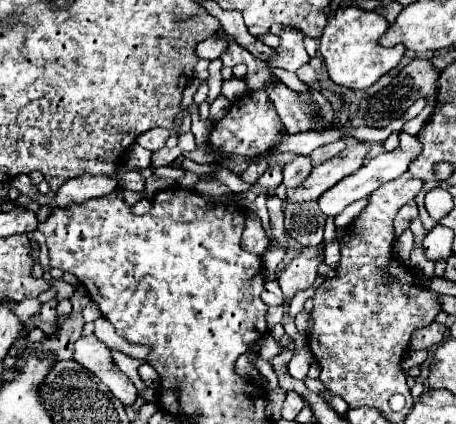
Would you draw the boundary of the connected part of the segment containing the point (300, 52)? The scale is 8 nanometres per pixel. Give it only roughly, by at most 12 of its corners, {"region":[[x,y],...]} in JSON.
{"region":[[285,27],[269,67],[297,71],[309,63],[303,35]]}

